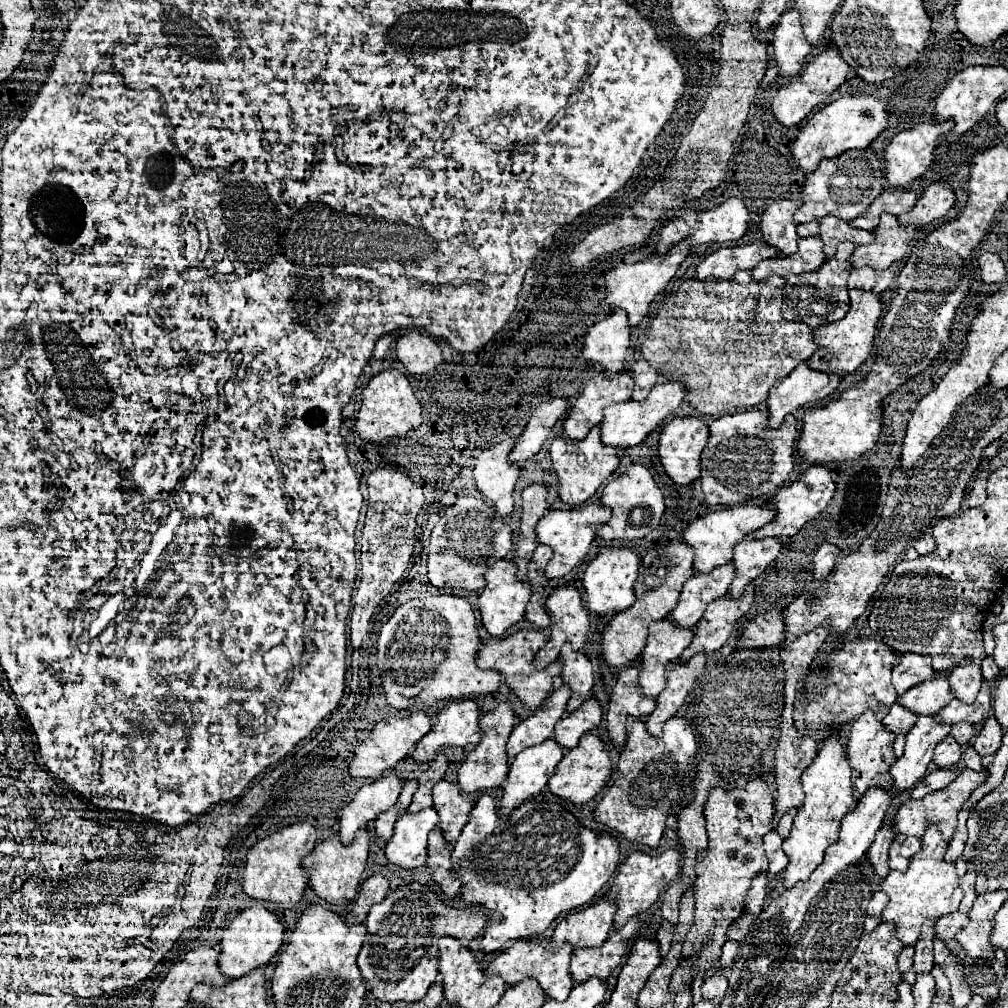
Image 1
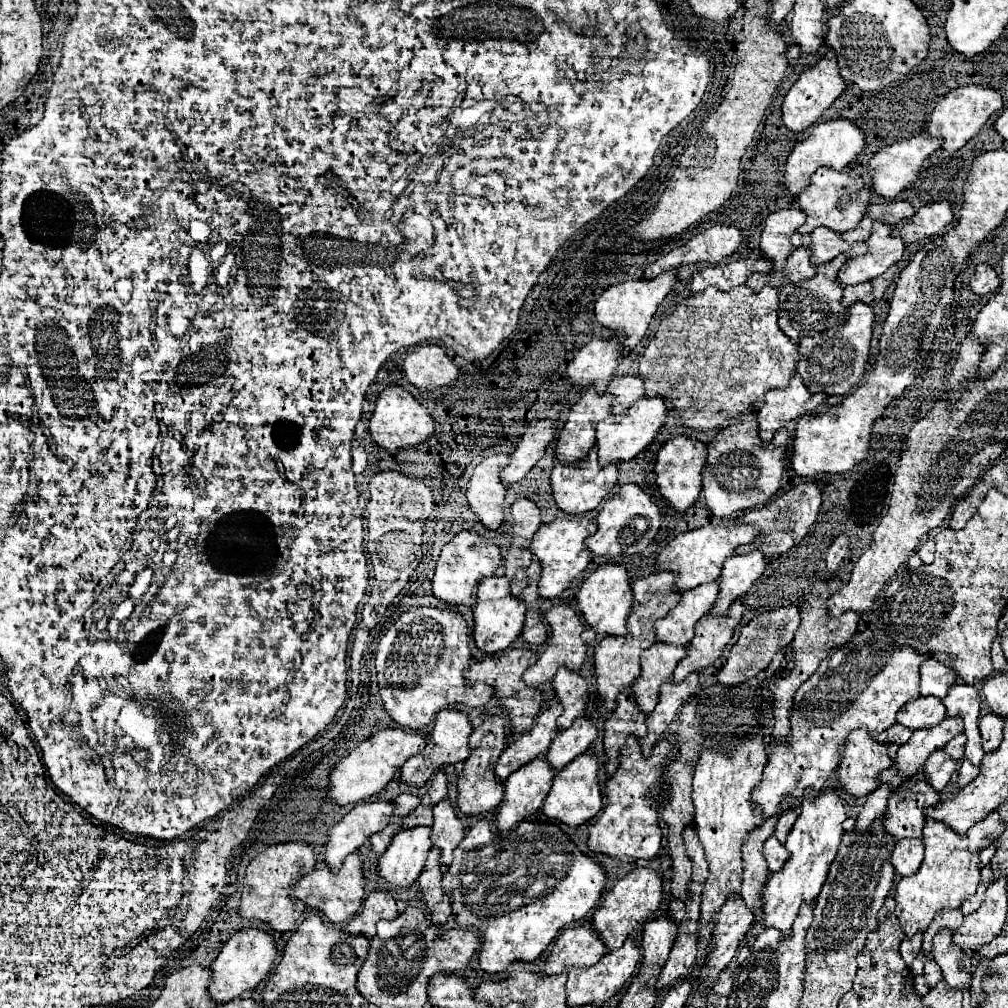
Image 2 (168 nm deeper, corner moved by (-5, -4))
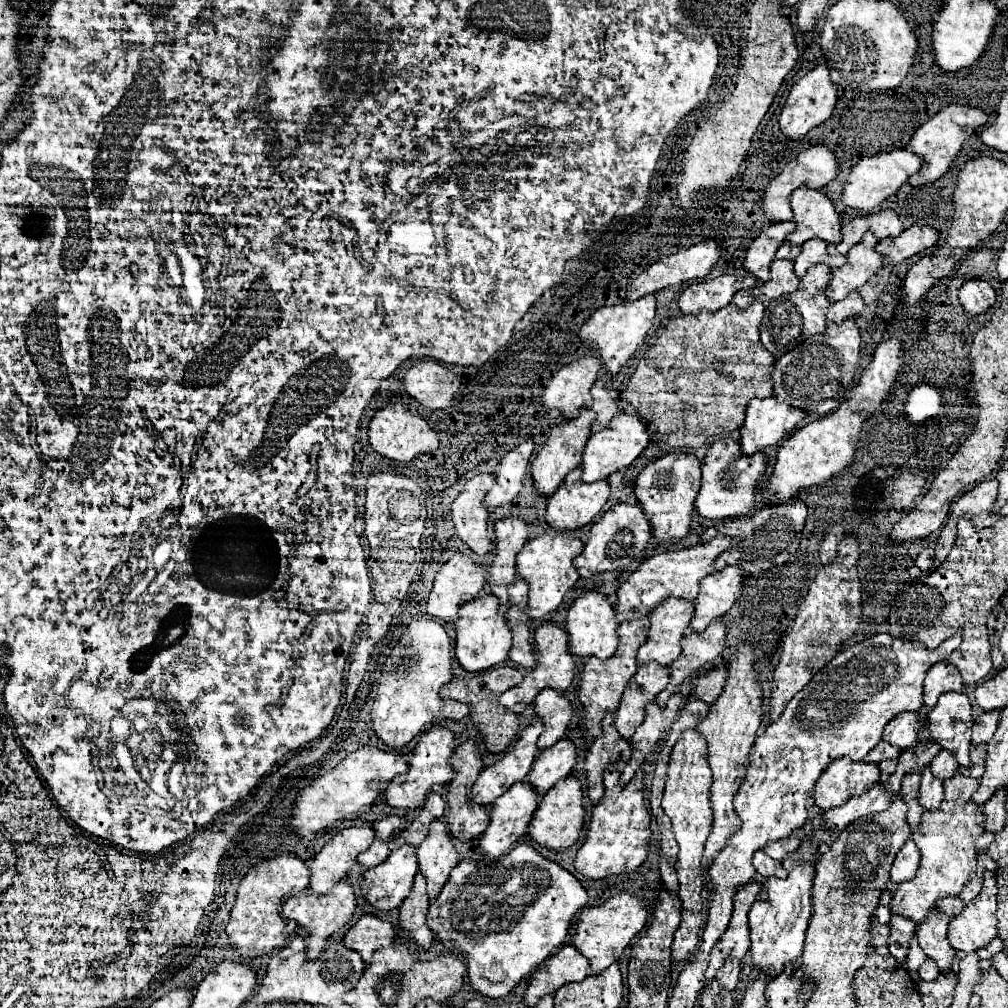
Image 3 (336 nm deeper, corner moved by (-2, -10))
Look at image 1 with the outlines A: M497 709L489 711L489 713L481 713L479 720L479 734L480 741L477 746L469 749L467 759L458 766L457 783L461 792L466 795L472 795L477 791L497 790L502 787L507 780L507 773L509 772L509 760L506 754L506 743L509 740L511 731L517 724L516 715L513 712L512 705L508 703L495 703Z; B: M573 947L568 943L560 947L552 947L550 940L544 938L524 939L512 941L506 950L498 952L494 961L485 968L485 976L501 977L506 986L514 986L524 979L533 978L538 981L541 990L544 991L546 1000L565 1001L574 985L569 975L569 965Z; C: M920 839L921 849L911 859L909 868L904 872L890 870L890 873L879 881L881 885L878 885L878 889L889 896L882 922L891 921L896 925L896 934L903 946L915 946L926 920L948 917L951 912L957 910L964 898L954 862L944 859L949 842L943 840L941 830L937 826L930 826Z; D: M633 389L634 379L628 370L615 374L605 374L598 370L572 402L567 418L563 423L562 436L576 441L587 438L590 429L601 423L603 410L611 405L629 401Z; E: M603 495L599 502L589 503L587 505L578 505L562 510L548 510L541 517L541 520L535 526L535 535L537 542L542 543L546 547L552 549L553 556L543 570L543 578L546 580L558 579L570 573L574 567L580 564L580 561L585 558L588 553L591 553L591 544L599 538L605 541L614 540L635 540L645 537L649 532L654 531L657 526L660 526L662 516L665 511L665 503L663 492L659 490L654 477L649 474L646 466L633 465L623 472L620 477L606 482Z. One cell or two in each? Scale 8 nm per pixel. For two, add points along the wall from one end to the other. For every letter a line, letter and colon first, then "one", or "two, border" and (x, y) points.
A: one
B: one
C: one
D: one
E: two, border (599, 502), (609, 509), (609, 517), (595, 531), (596, 537)

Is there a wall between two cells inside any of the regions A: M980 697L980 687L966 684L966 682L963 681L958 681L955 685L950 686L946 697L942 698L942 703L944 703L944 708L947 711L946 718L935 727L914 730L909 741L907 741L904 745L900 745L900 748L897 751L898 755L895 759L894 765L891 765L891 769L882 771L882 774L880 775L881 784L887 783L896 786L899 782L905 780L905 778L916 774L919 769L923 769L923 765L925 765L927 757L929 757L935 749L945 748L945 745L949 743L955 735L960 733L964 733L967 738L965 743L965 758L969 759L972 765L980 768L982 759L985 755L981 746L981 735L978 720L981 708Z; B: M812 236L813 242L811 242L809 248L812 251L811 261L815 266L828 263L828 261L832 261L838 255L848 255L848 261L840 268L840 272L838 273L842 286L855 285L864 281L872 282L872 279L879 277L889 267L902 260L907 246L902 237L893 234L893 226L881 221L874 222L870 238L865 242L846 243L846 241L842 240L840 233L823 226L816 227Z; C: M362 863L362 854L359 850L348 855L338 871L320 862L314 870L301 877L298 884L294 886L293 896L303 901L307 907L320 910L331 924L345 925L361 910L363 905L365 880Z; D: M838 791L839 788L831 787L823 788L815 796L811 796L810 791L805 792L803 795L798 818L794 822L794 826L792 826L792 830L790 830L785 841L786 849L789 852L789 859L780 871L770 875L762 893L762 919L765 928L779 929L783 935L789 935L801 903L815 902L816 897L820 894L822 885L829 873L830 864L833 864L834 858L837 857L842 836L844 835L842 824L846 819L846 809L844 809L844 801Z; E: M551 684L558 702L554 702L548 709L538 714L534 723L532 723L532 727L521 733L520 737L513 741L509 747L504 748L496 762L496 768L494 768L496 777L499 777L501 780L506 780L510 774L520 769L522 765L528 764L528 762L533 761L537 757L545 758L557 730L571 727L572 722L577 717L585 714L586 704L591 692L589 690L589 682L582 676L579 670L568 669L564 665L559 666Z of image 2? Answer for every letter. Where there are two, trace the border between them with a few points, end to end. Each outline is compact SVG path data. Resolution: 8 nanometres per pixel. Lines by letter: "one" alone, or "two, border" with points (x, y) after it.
A: two, border (947, 716), (958, 715), (963, 720), (963, 732)
B: two, border (865, 242), (867, 245), (865, 253), (848, 258)
C: one
D: one
E: two, border (558, 702), (563, 708), (561, 715), (556, 720), (558, 729)

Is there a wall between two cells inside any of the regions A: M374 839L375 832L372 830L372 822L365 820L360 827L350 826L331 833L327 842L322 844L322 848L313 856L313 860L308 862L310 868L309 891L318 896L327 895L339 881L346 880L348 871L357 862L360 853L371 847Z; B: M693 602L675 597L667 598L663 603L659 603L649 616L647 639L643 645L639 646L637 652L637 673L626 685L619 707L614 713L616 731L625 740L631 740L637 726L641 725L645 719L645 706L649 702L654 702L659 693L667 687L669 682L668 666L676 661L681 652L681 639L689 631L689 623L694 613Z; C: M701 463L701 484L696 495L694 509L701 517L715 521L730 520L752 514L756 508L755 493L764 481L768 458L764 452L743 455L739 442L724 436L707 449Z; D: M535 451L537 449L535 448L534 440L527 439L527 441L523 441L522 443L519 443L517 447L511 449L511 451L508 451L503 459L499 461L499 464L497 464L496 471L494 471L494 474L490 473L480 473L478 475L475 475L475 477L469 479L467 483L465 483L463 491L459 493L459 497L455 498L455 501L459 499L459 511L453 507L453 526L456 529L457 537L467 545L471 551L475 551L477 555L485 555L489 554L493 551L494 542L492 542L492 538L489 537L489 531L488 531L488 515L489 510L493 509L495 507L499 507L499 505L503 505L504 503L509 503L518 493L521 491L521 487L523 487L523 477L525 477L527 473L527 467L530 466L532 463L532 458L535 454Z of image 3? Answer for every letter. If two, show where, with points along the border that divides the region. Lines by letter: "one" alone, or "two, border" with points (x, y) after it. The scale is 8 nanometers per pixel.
A: one
B: two, border (638, 666), (654, 661), (667, 667)
C: one
D: two, border (494, 474), (494, 483), (482, 498), (482, 504), (488, 510)

